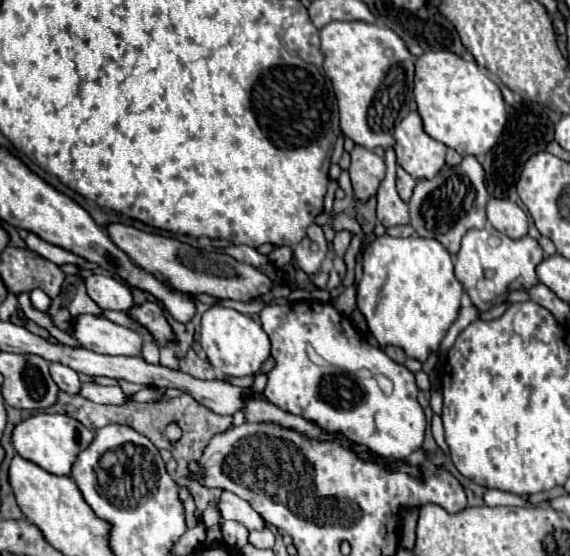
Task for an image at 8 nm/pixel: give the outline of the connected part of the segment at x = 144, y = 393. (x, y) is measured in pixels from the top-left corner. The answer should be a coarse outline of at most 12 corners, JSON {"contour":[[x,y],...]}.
{"contour":[[143,388],[133,396],[131,402],[151,402],[161,396],[159,388]]}

